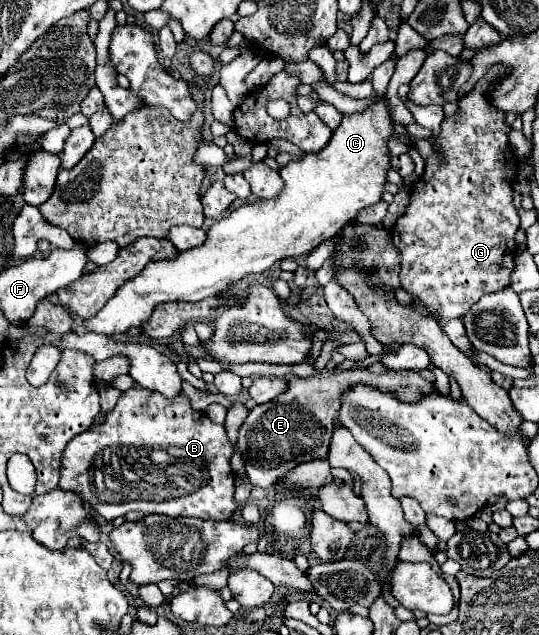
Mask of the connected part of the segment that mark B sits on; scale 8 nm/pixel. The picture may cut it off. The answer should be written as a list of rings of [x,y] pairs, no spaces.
[[[131,388],[131,390],[123,392],[117,406],[111,412],[107,412],[103,424],[75,436],[75,440],[71,440],[65,446],[63,456],[61,456],[61,482],[59,482],[59,488],[65,490],[65,492],[79,494],[83,498],[83,502],[87,502],[105,520],[113,520],[113,518],[123,516],[123,514],[127,514],[131,510],[141,512],[141,514],[167,514],[167,516],[173,516],[173,518],[175,516],[195,516],[195,518],[201,518],[201,520],[231,520],[233,514],[241,508],[233,498],[233,494],[235,494],[235,474],[233,474],[231,464],[229,464],[231,454],[233,454],[233,446],[231,446],[231,442],[227,438],[225,428],[219,426],[219,424],[213,424],[205,412],[195,412],[187,404],[187,396],[177,394],[175,398],[165,398],[163,394],[151,392],[147,388]]]

